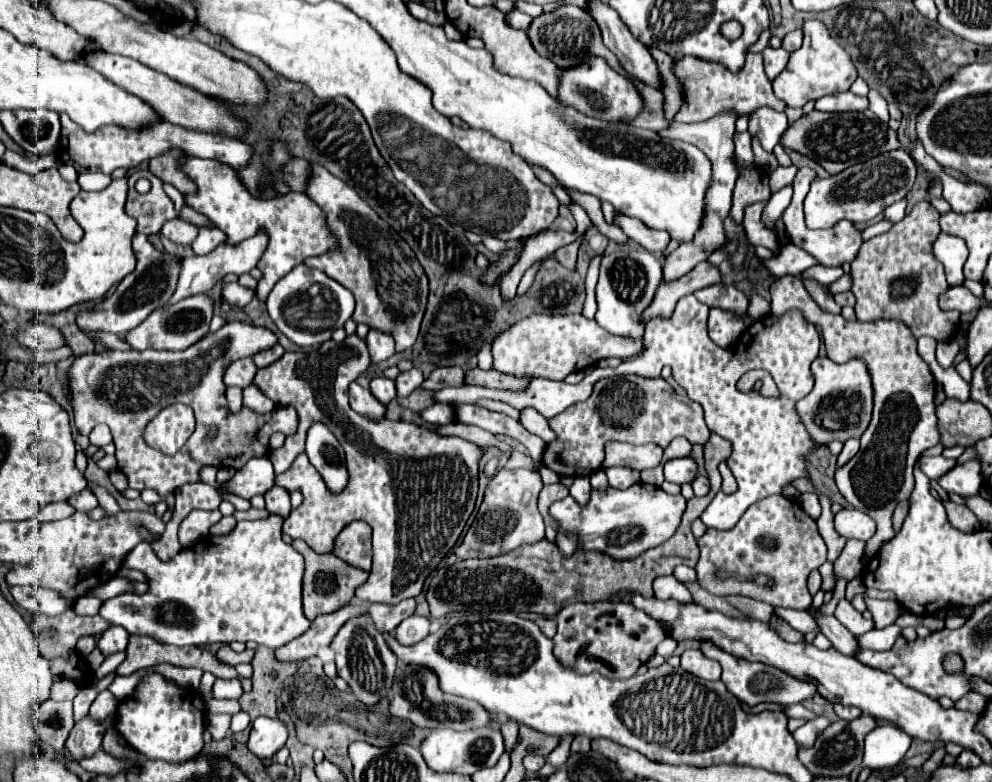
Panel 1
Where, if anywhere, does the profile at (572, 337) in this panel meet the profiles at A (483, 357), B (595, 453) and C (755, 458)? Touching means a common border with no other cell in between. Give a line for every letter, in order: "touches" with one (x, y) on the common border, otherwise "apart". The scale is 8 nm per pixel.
A: touches (492, 355)
B: apart
C: touches (548, 378)

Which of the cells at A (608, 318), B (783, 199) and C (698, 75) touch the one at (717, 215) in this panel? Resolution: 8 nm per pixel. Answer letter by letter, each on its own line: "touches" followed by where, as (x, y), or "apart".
A: touches (661, 271)
B: apart
C: touches (705, 120)

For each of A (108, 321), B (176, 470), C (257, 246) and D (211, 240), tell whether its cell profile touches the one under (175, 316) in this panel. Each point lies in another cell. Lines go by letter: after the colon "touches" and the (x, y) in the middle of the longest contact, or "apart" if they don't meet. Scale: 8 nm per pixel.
A: touches (144, 319)
B: touches (171, 350)
C: touches (186, 297)
D: apart

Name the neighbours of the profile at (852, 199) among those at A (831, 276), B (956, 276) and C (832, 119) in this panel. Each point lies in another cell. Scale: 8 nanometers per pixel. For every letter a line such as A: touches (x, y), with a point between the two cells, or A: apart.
A: apart
B: apart
C: touches (864, 161)

